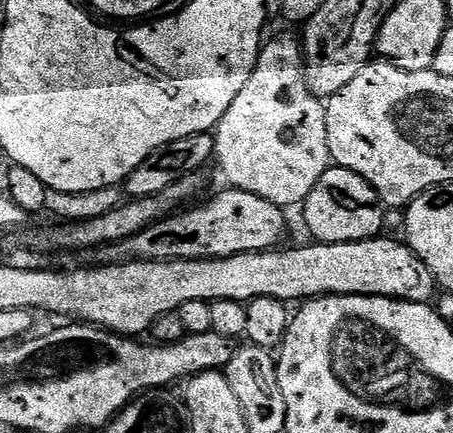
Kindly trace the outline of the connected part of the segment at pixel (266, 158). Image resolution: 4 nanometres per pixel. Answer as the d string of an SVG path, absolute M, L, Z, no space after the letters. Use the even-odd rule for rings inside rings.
M276 38L273 42L265 41L260 51L260 58L256 62L256 70L250 76L250 80L246 80L242 92L238 92L238 96L234 96L234 104L230 104L226 116L222 116L222 120L217 124L214 131L216 139L214 158L217 163L220 161L220 170L228 177L227 185L238 190L250 192L254 196L262 196L262 200L270 200L281 208L289 208L288 206L299 207L304 199L310 196L314 184L318 184L318 180L330 165L328 137L326 136L326 106L308 87L308 79L304 76L303 65L304 52L301 43L297 39L296 42L292 38Z

